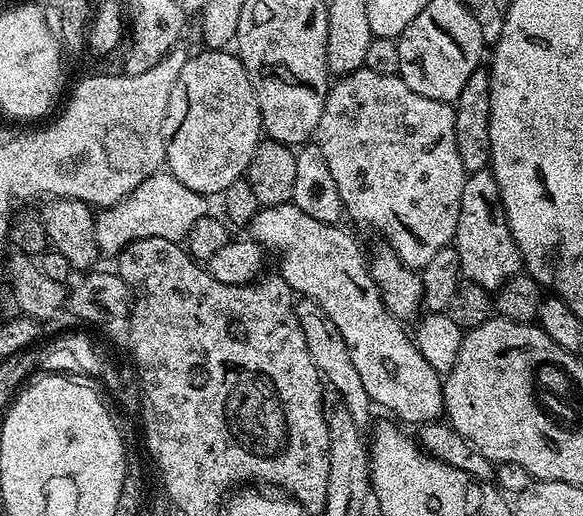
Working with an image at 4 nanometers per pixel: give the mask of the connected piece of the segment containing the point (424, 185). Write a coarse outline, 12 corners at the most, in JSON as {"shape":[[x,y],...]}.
{"shape":[[399,74],[329,86],[347,218],[422,269],[455,240],[456,108]]}

